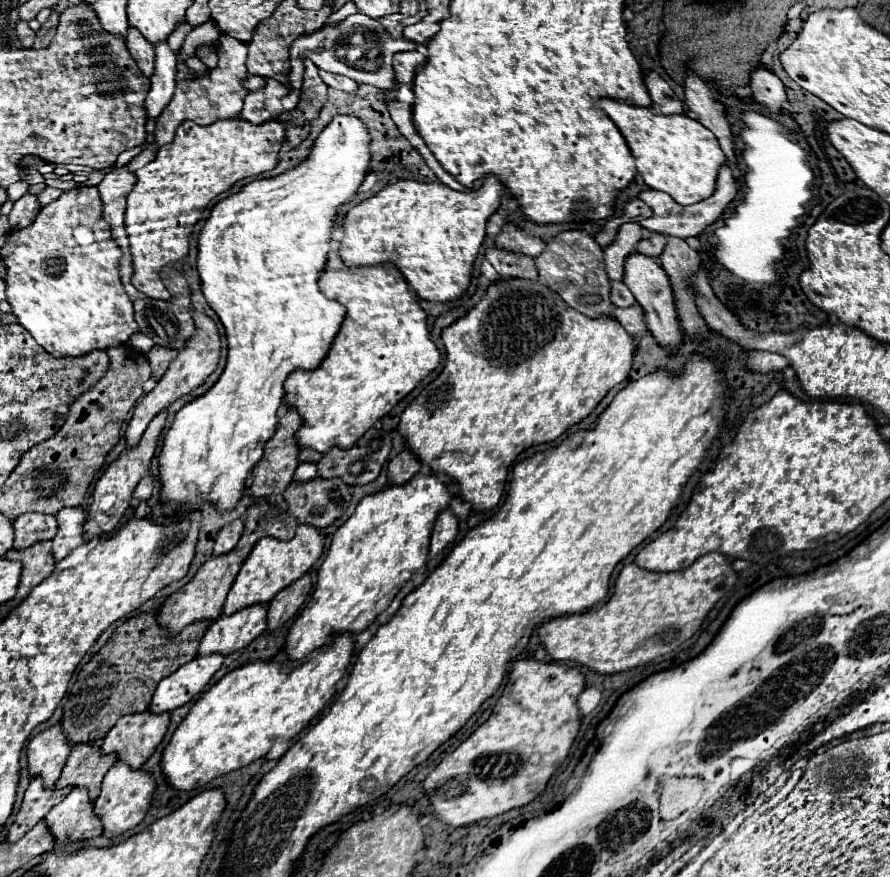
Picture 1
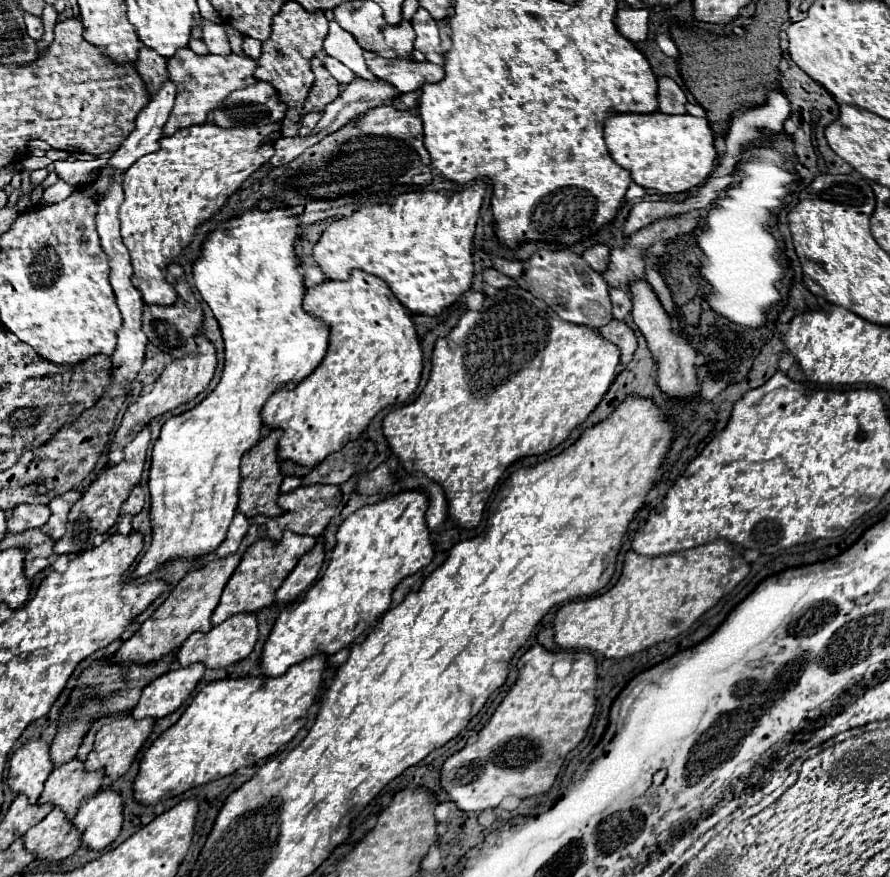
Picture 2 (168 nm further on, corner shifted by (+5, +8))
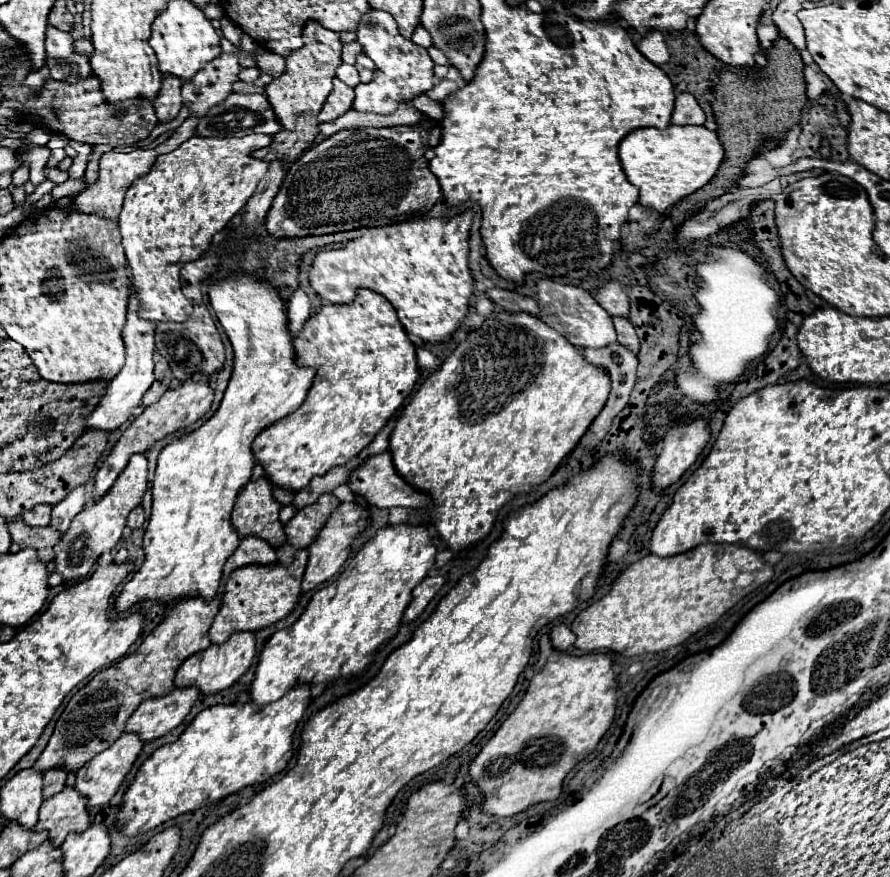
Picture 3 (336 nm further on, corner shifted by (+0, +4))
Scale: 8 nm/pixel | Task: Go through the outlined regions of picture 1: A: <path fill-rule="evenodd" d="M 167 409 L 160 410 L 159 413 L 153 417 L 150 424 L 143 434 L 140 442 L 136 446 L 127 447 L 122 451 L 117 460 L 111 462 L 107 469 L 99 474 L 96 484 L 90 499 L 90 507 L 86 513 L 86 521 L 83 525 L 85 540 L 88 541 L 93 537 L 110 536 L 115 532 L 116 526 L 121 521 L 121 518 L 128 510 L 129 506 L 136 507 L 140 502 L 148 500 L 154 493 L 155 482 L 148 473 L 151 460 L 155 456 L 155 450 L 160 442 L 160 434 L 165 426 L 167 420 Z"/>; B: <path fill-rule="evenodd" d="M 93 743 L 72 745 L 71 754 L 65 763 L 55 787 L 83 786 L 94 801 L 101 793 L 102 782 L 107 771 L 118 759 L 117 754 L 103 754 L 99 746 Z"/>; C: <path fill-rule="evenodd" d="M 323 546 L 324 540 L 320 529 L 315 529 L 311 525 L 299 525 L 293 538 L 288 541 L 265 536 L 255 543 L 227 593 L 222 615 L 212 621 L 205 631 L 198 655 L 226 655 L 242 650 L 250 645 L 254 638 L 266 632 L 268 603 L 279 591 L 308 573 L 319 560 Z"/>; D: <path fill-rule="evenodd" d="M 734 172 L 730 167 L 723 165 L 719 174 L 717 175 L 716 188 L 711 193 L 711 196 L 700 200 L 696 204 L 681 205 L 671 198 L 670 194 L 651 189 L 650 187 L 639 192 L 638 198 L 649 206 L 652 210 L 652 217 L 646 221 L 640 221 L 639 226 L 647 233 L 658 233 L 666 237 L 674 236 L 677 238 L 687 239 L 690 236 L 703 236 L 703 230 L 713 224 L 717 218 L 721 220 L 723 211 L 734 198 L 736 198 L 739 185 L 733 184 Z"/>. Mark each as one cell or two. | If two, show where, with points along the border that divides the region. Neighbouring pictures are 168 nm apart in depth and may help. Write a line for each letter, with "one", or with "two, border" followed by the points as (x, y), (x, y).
A: two, border (147, 473), (134, 487), (130, 504)
B: one
C: two, border (267, 604), (253, 603), (233, 613), (222, 613)
D: one

